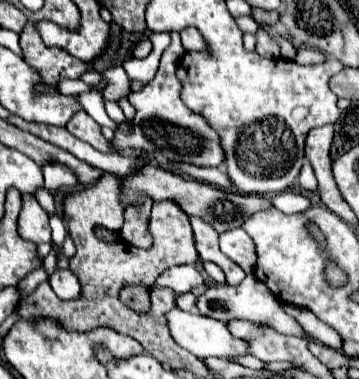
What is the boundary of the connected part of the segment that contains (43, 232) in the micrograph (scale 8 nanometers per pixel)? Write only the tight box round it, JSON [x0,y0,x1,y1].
[17,195,51,245]

